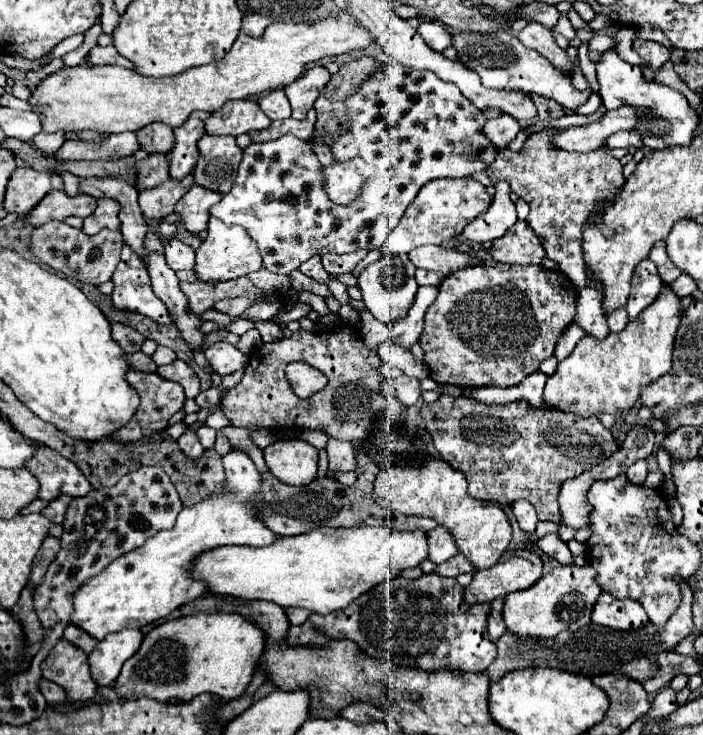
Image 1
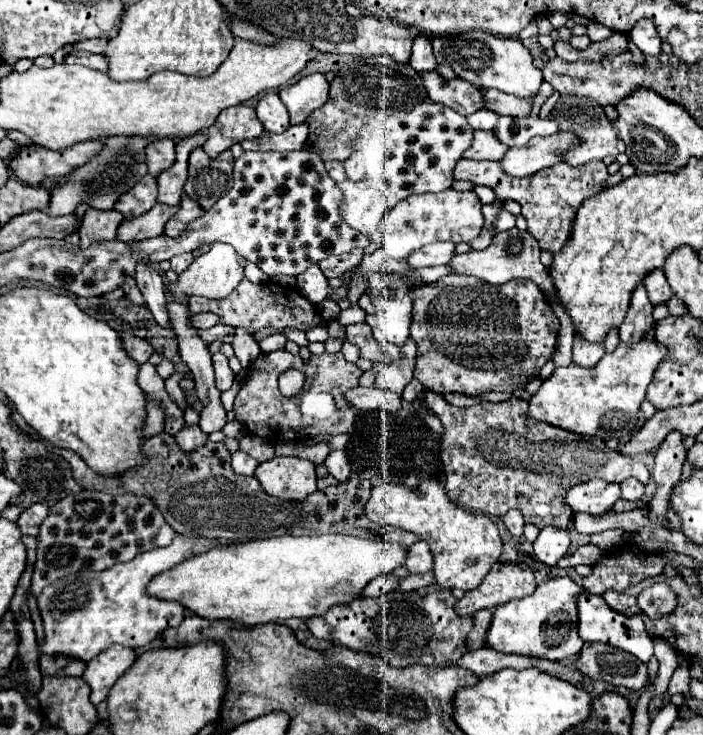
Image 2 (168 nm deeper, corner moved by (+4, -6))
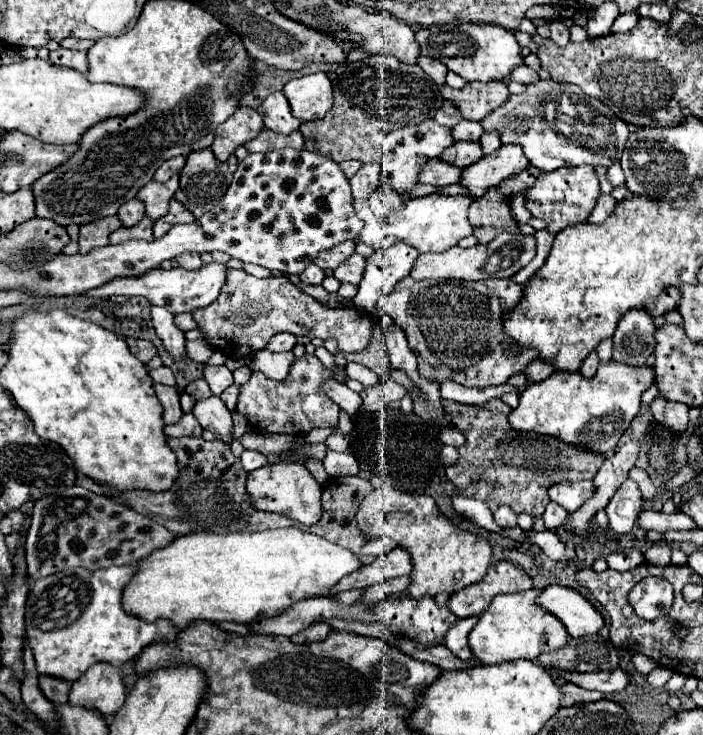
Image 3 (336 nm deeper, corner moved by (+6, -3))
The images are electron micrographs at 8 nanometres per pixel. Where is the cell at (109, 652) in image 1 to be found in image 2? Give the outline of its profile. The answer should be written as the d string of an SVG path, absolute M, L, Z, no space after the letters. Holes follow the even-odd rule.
M112 644L106 652L100 652L96 658L88 662L82 678L92 688L92 704L98 704L108 696L112 684L134 664L134 660L136 654L132 648Z

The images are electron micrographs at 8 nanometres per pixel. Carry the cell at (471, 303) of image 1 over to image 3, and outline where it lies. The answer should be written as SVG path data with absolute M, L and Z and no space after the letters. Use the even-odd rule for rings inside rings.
M404 277L404 281L398 281L392 293L382 297L378 303L380 309L394 319L396 325L404 331L410 349L418 355L418 371L422 377L432 381L446 381L452 379L466 387L488 387L488 385L502 385L512 375L522 373L532 359L536 359L536 349L526 349L524 353L516 353L516 343L508 339L502 331L502 315L512 309L522 297L522 287L514 281L500 281L500 279L488 279L488 281L452 281L452 279L424 279L416 281L412 277Z

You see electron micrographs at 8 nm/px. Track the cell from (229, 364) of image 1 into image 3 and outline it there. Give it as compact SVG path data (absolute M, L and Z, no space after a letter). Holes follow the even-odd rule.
M206 365L206 367L204 367L204 379L206 379L206 383L210 385L212 393L214 393L216 397L220 397L222 391L224 391L228 385L232 385L232 371L230 371L226 365L218 365L218 367Z

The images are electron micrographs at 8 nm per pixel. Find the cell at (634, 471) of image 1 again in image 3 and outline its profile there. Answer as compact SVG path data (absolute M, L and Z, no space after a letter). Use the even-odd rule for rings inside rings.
M626 479L618 487L618 491L610 499L610 503L606 505L606 513L610 517L610 527L616 533L630 533L636 523L636 517L640 513L640 507L642 507L640 489L632 479Z

